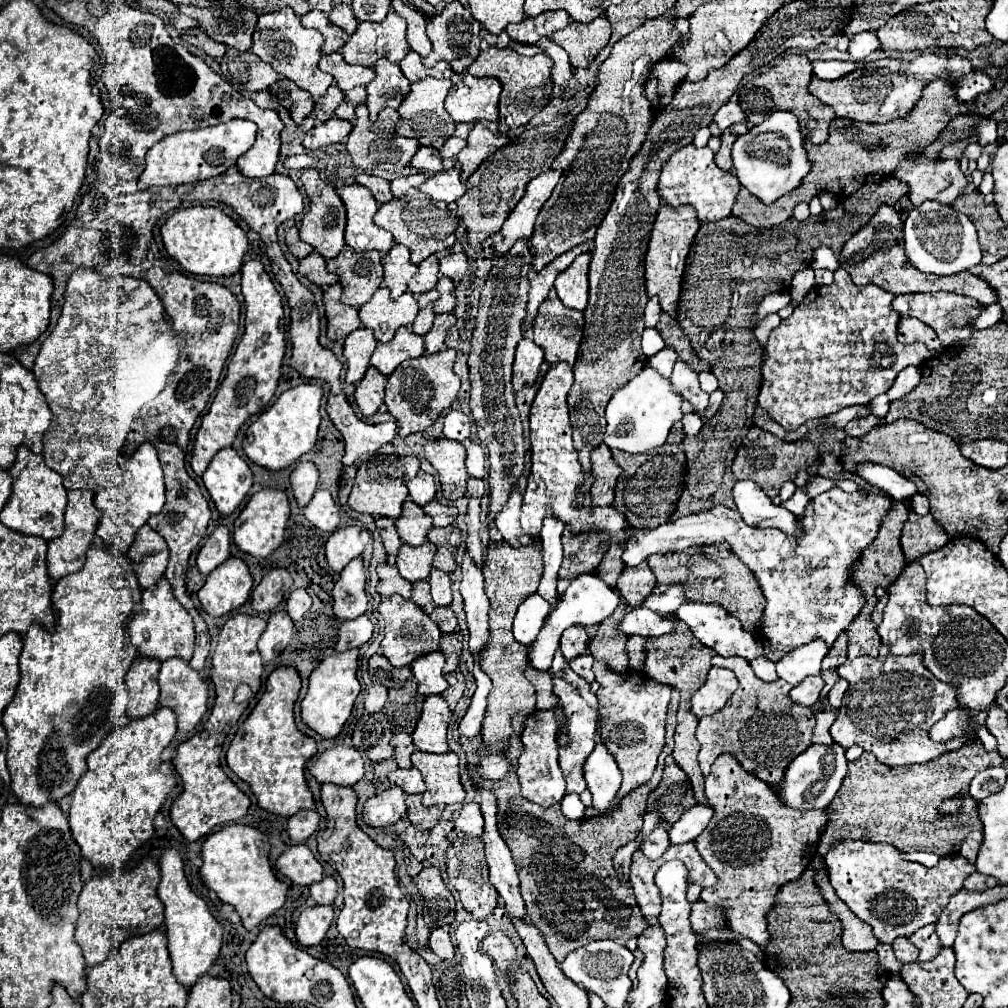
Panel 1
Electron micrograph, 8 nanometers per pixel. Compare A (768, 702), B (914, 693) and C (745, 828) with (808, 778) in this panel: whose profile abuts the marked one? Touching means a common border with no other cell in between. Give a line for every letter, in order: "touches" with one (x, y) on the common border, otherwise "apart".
A: touches (789, 763)
B: touches (840, 745)
C: touches (792, 806)

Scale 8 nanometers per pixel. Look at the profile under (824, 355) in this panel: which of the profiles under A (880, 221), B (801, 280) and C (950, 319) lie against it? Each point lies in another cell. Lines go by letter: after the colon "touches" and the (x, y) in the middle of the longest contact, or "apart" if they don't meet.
A: touches (867, 283)
B: touches (804, 296)
C: touches (893, 309)

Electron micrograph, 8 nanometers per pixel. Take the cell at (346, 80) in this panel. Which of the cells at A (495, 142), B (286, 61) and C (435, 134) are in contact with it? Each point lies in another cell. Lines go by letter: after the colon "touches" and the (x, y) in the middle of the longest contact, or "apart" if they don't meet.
A: apart
B: touches (323, 71)
C: apart

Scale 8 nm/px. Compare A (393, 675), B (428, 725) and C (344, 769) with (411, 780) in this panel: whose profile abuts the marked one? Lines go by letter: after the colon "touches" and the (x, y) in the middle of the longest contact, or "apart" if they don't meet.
A: apart
B: apart
C: apart

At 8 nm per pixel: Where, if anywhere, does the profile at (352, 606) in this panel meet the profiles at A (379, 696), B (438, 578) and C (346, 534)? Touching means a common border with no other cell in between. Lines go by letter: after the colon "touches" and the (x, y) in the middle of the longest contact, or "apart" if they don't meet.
A: apart
B: apart
C: touches (347, 563)

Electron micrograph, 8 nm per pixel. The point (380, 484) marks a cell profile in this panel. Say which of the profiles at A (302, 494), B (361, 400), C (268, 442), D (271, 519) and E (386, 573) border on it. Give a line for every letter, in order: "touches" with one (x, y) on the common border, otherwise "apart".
A: apart
B: apart
C: apart
D: apart
E: apart

